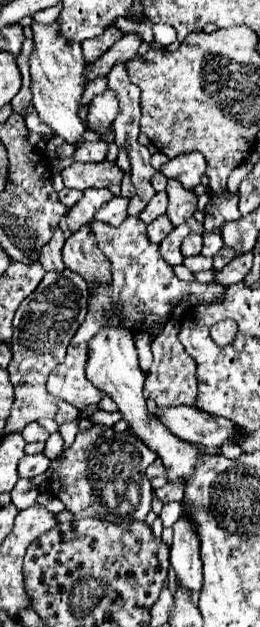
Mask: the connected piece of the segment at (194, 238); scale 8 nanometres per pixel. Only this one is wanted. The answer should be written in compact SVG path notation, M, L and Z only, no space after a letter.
M189 235L181 245L181 253L183 253L183 257L199 255L201 247L203 247L203 237L201 235Z

